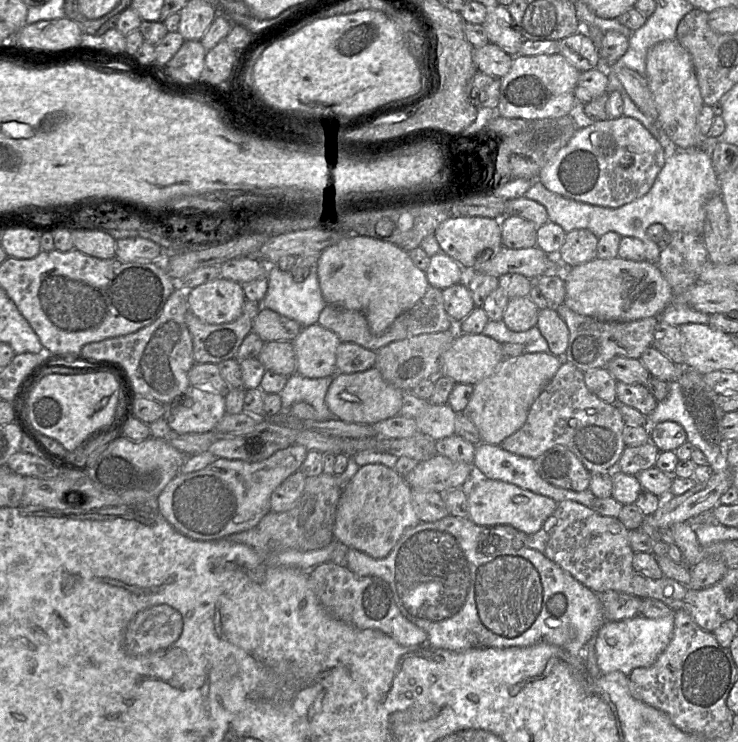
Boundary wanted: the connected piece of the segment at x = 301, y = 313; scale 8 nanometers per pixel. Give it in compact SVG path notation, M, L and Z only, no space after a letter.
M267 264L267 266L268 287L261 307L293 319L303 328L317 323L321 311L327 305L319 286L317 264L310 267L310 273L303 282L295 282L289 271L282 271L276 264Z

